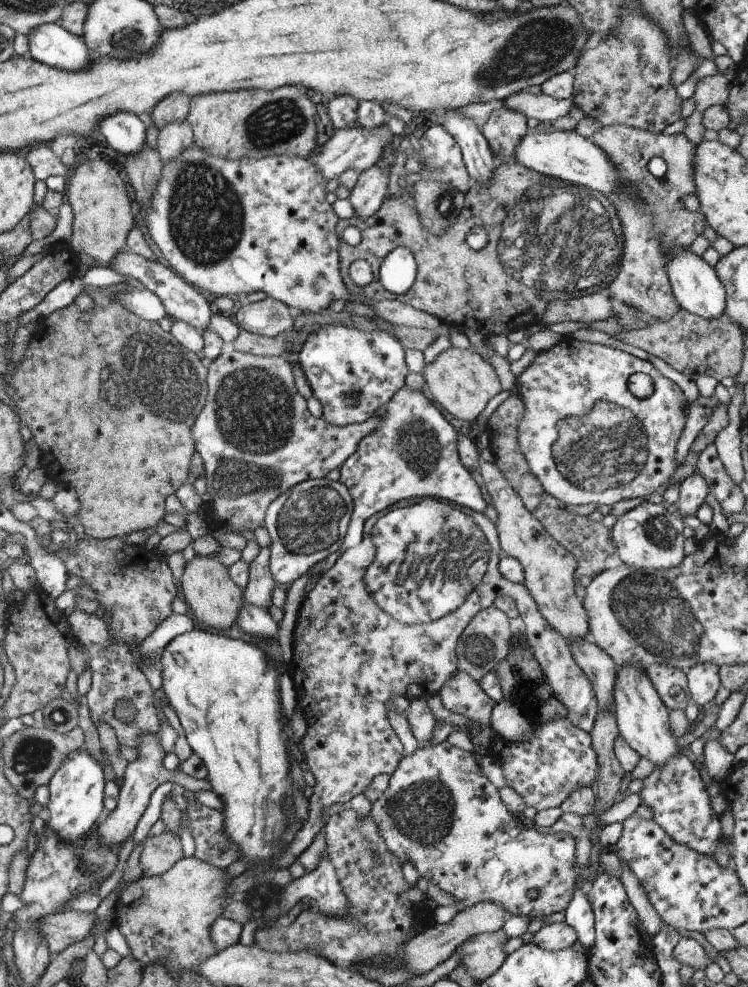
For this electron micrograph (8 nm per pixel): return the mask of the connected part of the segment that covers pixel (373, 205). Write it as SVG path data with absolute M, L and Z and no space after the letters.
M371 166L359 174L356 186L351 190L348 202L360 220L368 220L377 213L388 194L389 176L378 166Z

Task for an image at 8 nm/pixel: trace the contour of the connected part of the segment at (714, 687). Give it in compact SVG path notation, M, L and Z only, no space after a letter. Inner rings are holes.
M710 662L692 666L686 673L686 679L691 698L699 708L713 702L721 685L719 666Z

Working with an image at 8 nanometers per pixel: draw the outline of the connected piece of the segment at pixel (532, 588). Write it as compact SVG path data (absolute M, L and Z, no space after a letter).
M481 460L479 472L492 499L493 507L498 513L497 531L503 554L516 558L525 574L525 587L532 594L540 614L546 618L554 630L558 630L566 641L574 638L590 638L588 617L583 601L574 591L574 572L578 561L566 548L562 548L542 523L525 507L519 494L503 477L500 467L495 463Z

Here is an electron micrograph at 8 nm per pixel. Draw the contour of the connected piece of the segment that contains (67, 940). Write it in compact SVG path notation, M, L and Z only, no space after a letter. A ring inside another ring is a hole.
M64 910L62 913L48 914L38 922L38 930L45 935L49 943L49 951L56 956L86 936L92 934L92 926L96 924L95 912Z

